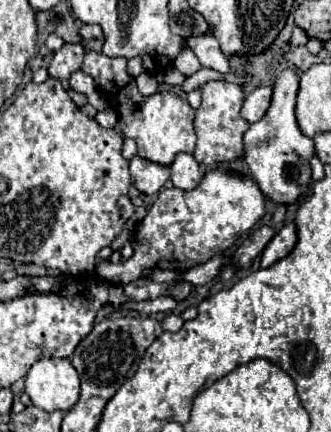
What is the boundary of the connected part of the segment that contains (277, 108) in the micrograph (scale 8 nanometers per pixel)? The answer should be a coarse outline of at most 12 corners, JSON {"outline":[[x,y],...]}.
{"outline":[[283,69],[245,161],[265,197],[295,203],[311,183],[313,141],[295,119],[299,77]]}

